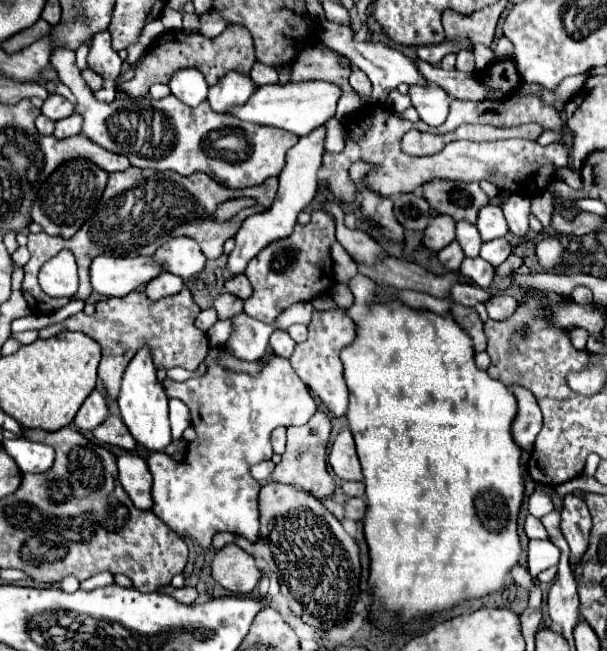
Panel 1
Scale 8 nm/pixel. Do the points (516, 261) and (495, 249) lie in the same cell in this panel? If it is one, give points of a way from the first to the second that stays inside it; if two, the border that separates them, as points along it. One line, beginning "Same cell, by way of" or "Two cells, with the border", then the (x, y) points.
Two cells, with the border (495, 269), (498, 266), (500, 266), (500, 264), (502, 264), (502, 262), (504, 262), (506, 258), (509, 258), (510, 254), (513, 254), (515, 251)

